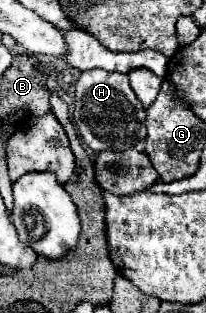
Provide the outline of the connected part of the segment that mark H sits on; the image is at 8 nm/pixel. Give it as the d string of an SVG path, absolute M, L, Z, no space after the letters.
M93 68L81 72L75 84L75 122L81 140L95 152L125 150L145 138L145 108L137 100L127 74Z

